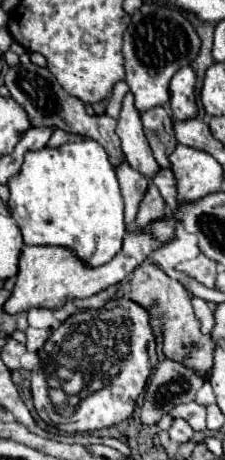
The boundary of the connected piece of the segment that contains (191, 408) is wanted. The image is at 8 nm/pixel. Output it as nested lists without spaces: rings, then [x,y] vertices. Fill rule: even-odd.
[[[195,401],[179,405],[175,411],[171,411],[171,415],[185,419],[195,431],[205,431],[205,407]]]

